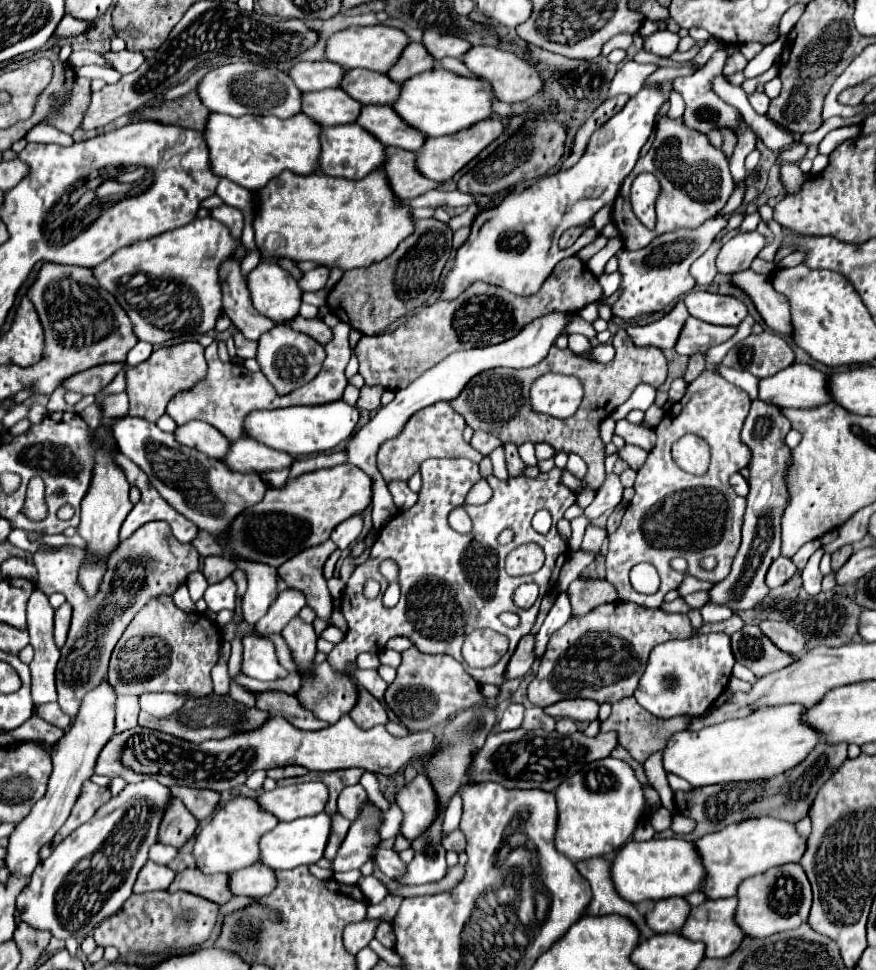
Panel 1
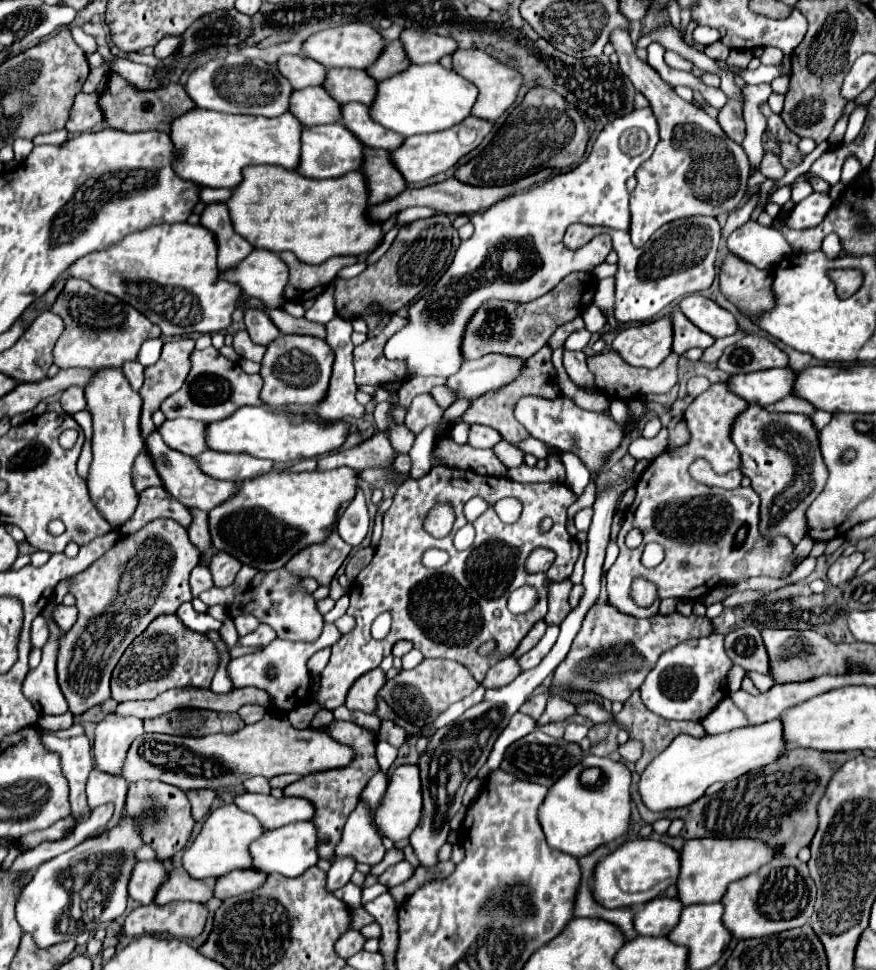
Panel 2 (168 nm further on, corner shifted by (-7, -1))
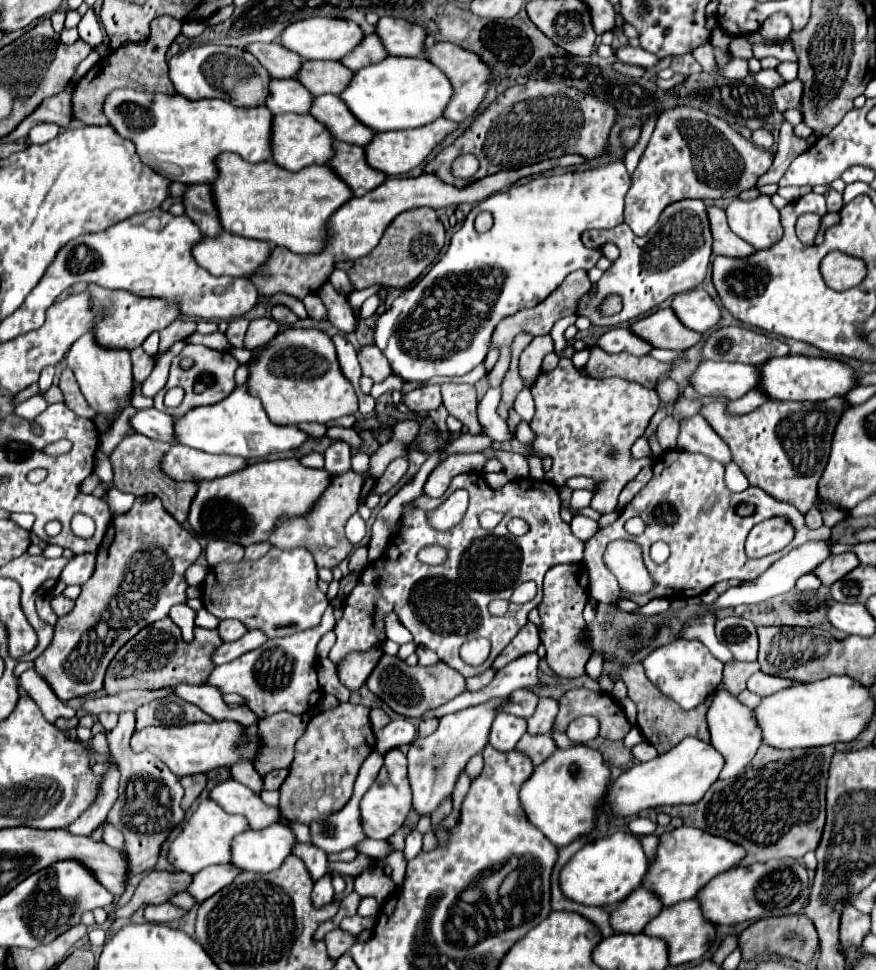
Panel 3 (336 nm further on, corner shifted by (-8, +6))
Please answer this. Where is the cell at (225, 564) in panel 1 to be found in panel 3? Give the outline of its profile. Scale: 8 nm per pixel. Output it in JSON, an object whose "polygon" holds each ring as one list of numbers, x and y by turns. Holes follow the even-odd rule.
{"polygon":[[210,541,204,555,206,555,206,561,210,567,220,565,220,563,238,563,238,561,242,561,244,547,230,545,226,541]]}

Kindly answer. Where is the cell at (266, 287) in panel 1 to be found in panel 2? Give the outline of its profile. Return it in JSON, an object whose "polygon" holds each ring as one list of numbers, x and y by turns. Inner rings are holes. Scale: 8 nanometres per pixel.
{"polygon":[[255,248,237,266,221,270,221,280,237,284,249,298,261,298,269,310,281,308,285,302,283,290,289,278,289,270,279,254]]}

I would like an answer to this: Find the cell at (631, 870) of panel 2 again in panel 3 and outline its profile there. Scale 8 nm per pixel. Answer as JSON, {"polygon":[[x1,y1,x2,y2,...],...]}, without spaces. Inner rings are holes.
{"polygon":[[616,831,604,839,598,839,582,847,562,869,560,887,568,899,574,899,582,905,606,907,626,899,632,891,636,891,642,885,646,871,648,857,642,849,640,839,632,833]]}

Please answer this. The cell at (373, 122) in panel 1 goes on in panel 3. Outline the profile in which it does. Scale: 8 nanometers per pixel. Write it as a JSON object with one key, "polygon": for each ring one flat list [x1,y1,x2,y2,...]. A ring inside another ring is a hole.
{"polygon":[[322,95,314,99,314,105,310,109,310,115,318,117,318,121,330,125,330,131,334,131,334,139,362,145,366,147,374,139,374,131,352,115,352,111,342,105,342,99,338,95]]}

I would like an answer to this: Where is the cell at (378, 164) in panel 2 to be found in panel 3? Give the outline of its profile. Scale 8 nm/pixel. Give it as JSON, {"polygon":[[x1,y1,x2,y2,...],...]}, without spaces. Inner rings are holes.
{"polygon":[[338,141,330,167,334,167,334,171,350,185,350,189,354,189,356,197,370,193,386,181,386,175,382,171,368,165,366,149,360,145]]}

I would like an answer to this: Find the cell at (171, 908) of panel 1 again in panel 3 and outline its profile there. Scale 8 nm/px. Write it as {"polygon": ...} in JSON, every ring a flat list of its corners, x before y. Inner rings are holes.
{"polygon":[[162,903,162,905,146,905,144,909,144,919,152,921,152,923,170,923,176,919,182,919,188,911,186,909,178,909,176,905,170,903]]}

